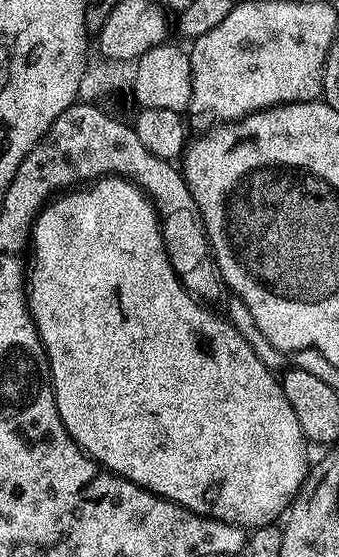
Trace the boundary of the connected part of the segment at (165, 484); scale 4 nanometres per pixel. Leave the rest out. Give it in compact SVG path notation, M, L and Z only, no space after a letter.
M95 179L58 194L41 208L33 221L31 232L31 254L27 259L27 298L33 324L37 326L49 362L49 376L53 382L59 417L67 433L94 464L101 466L102 463L106 472L121 475L127 481L162 495L180 507L224 523L233 523L236 527L252 529L268 523L276 524L282 518L293 496L304 488L305 476L311 470L309 447L300 428L299 418L284 395L280 378L258 357L255 349L251 349L239 329L235 329L235 325L224 314L216 315L212 306L191 294L179 281L175 269L171 269L169 255L165 252L159 212L153 200L132 179Z

